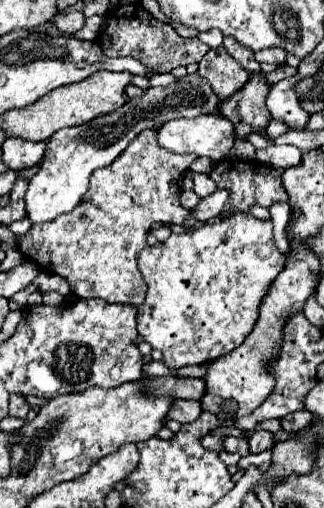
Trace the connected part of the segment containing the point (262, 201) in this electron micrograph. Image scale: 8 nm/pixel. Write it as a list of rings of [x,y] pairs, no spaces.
[[[225,159],[221,163],[215,165],[215,169],[211,171],[211,179],[217,183],[219,189],[229,189],[231,191],[231,199],[223,209],[223,215],[229,217],[235,211],[247,211],[251,205],[261,205],[261,207],[269,207],[275,201],[287,201],[285,199],[285,189],[281,183],[281,173],[283,169],[275,169],[275,167],[263,167],[259,163],[245,163],[245,161],[233,161],[233,159]]]

